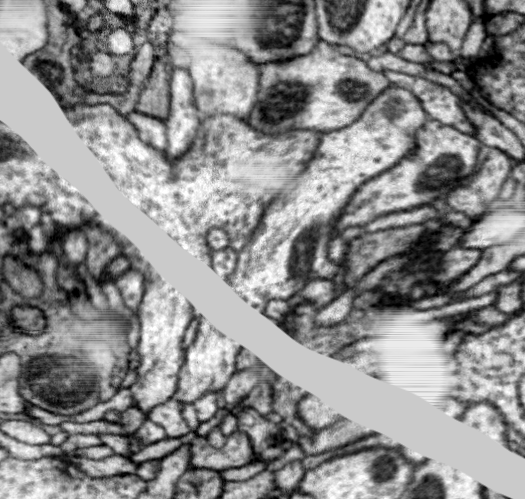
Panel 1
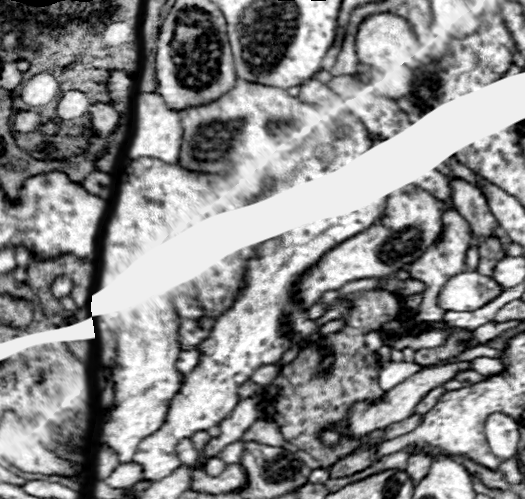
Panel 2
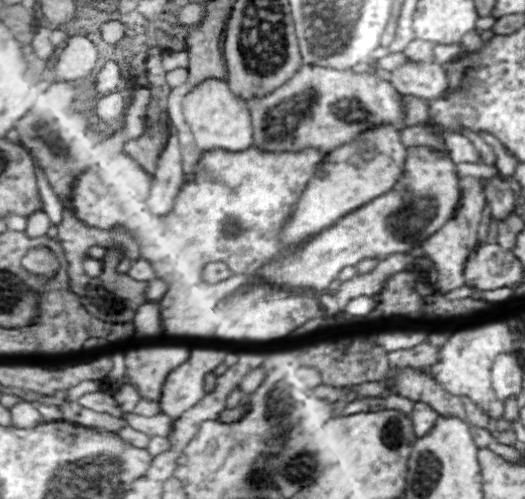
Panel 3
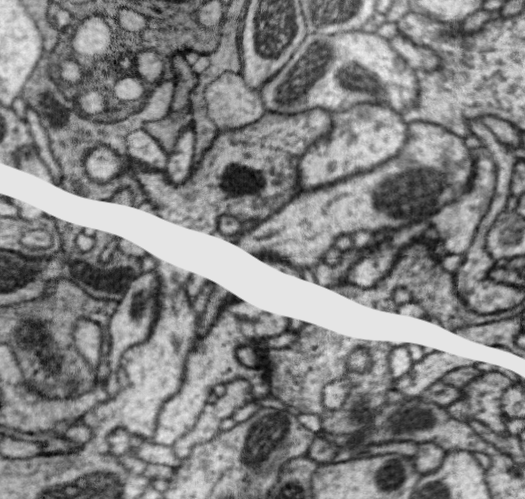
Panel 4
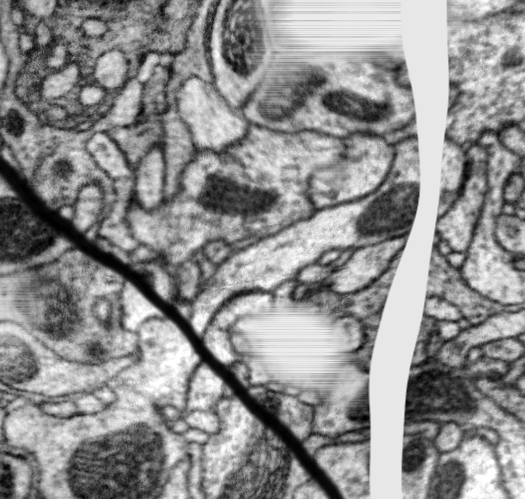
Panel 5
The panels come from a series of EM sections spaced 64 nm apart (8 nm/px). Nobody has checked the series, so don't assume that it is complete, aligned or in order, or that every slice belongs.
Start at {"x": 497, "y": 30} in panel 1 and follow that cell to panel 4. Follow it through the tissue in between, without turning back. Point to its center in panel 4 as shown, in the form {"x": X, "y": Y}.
{"x": 513, "y": 7}

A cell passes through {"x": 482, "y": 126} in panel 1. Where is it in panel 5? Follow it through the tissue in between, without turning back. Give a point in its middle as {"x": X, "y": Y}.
{"x": 516, "y": 185}

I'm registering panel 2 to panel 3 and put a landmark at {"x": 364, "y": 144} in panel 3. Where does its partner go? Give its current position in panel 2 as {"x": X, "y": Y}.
{"x": 323, "y": 146}

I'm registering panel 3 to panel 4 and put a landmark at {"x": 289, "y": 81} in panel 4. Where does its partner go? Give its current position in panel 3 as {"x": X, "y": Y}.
{"x": 285, "y": 111}

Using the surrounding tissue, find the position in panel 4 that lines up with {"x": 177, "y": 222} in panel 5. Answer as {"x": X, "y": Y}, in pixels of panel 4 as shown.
{"x": 198, "y": 203}

